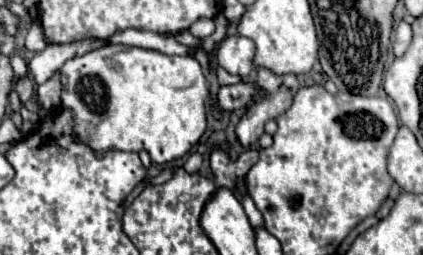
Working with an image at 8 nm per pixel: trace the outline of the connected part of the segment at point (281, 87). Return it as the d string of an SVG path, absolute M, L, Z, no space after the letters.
M256 68L256 86L264 92L236 126L236 136L244 148L250 148L264 134L264 124L276 120L286 108L290 108L294 94L300 88L298 76L278 76L268 68Z

